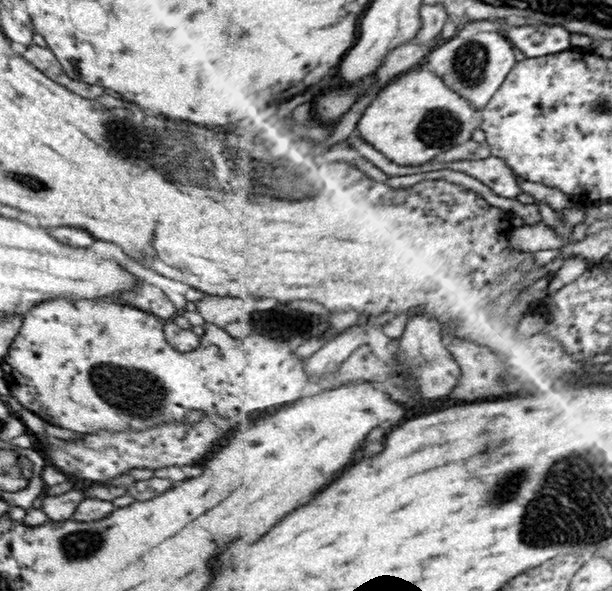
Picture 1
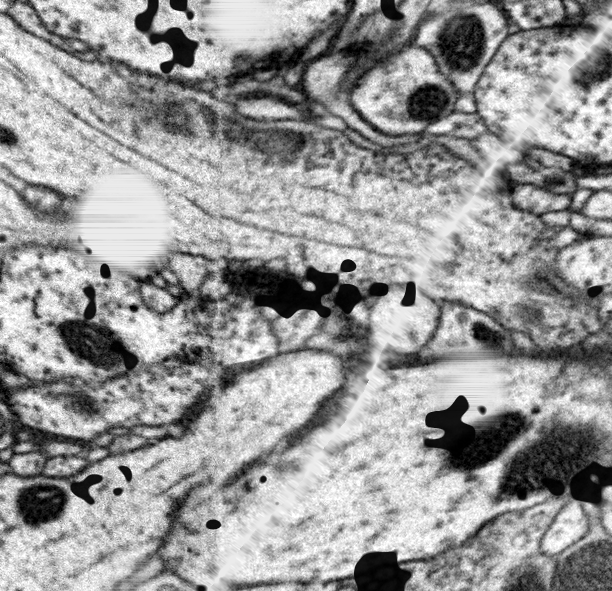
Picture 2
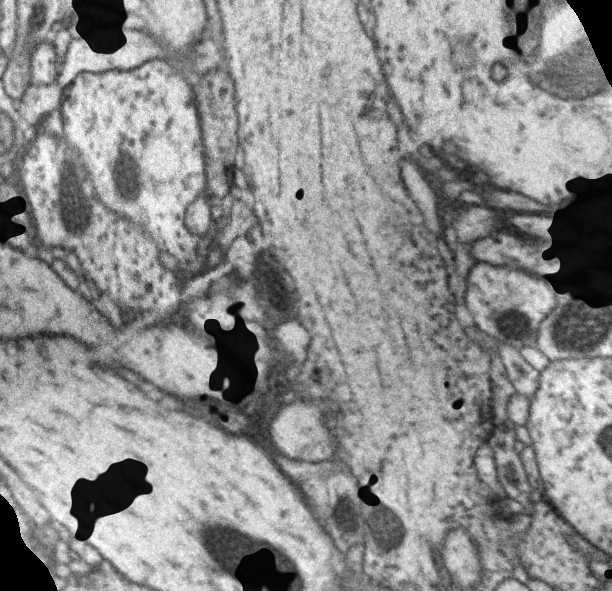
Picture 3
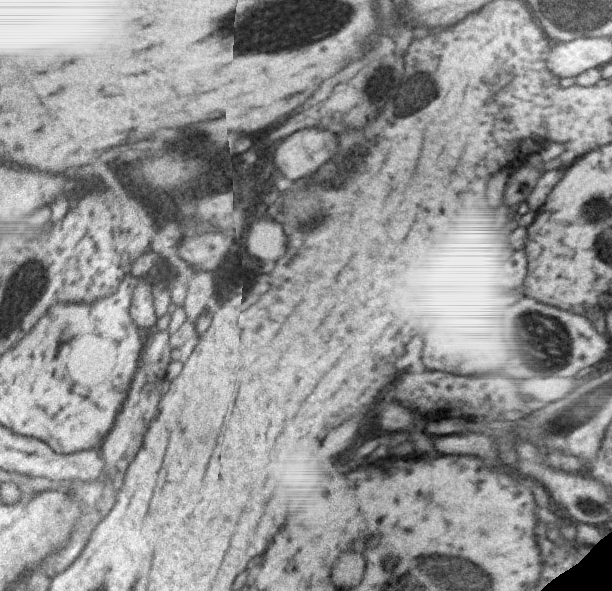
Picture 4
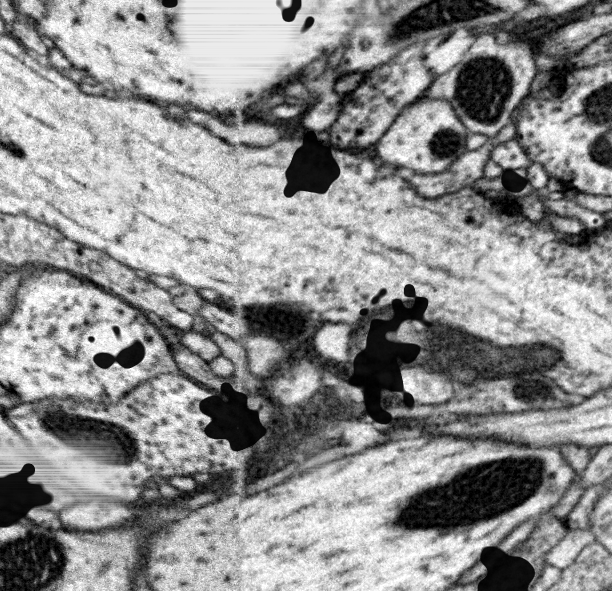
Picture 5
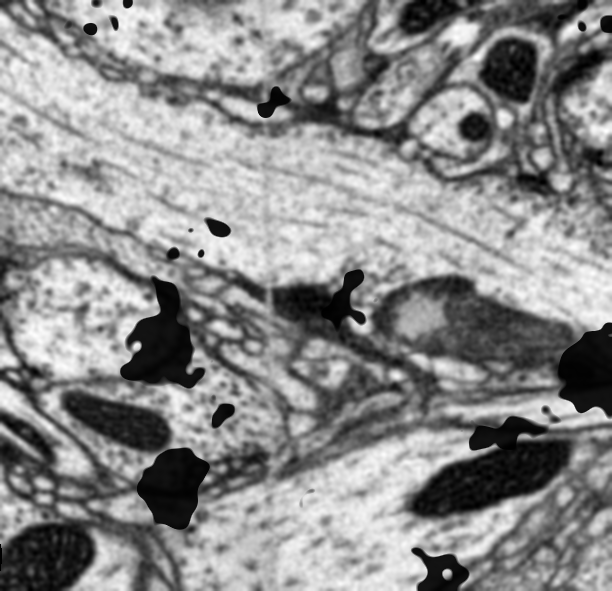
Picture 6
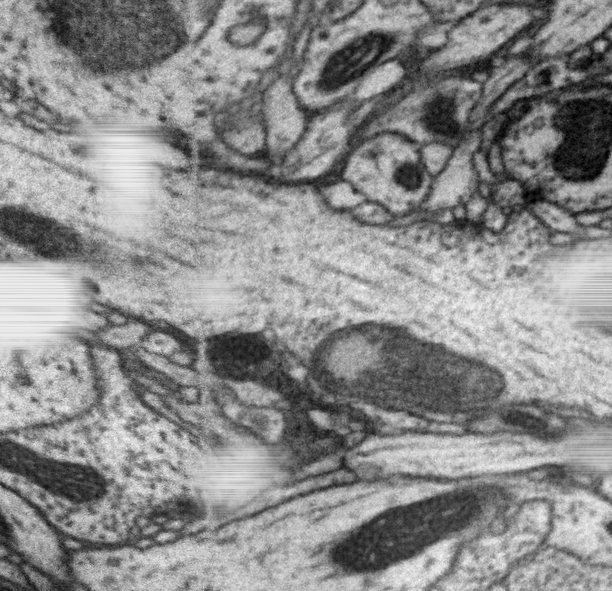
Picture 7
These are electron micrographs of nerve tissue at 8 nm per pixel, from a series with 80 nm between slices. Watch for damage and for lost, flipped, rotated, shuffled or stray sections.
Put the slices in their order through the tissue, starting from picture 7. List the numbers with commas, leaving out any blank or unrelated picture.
7, 6, 5, 4, 3, 2, 1

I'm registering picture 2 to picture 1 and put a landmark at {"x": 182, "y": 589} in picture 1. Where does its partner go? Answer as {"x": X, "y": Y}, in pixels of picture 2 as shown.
{"x": 152, "y": 545}

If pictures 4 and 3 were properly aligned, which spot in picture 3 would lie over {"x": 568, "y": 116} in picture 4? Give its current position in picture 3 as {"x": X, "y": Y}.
{"x": 538, "y": 550}

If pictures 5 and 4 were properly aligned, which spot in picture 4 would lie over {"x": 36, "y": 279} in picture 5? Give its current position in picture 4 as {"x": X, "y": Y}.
{"x": 75, "y": 457}

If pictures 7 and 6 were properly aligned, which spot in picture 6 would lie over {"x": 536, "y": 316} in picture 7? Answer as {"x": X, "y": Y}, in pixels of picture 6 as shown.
{"x": 602, "y": 273}

